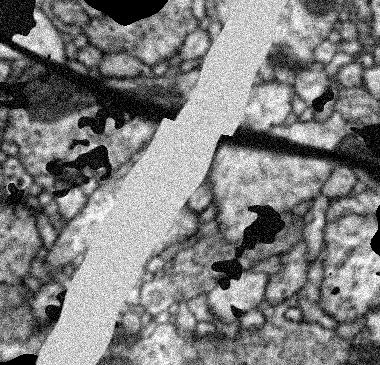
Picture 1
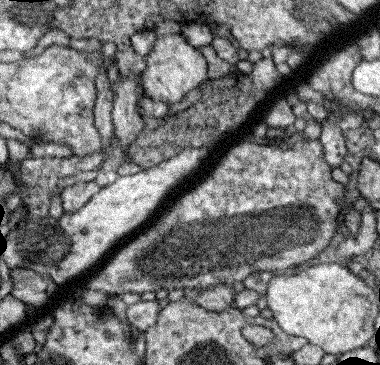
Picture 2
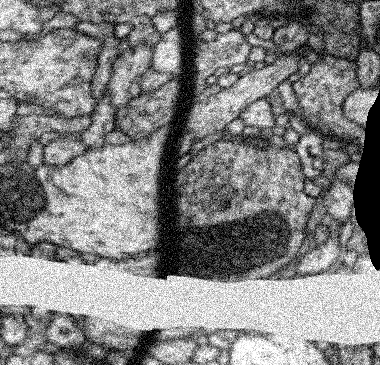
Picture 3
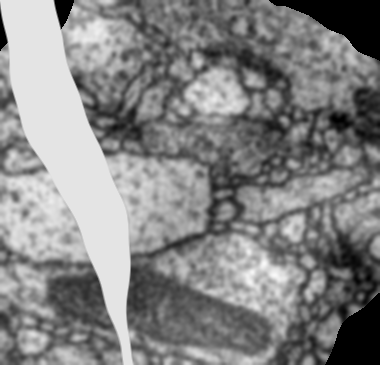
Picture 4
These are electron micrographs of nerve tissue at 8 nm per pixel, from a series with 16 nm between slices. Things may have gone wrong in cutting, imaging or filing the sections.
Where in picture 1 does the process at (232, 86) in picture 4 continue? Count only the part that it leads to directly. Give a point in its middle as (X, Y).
(237, 292)

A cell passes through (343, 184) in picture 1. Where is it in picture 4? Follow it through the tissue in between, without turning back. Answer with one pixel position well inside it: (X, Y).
(18, 161)

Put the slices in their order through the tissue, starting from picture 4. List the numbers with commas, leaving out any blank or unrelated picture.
4, 2, 3, 1

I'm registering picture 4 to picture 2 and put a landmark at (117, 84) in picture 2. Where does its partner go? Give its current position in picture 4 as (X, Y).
(160, 76)

